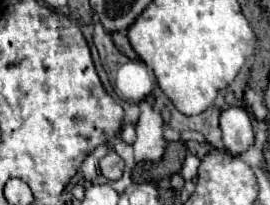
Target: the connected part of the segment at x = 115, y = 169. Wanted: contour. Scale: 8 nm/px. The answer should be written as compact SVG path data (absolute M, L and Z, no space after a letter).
M110 152L99 163L100 172L105 178L111 181L118 180L123 174L123 160L117 153Z

